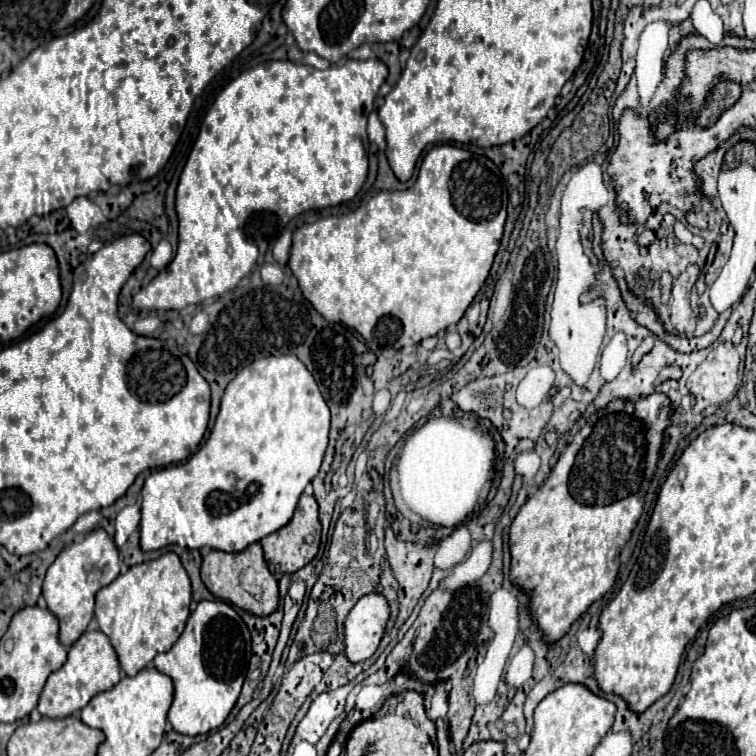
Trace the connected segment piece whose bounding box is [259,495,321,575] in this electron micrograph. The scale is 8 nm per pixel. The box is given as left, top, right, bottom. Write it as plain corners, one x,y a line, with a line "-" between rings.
303,495
299,499
299,505
295,509
293,519
279,531
271,533
269,537
263,537
261,547
265,551
265,561
271,567
273,573
277,575
287,575
287,573
295,573
301,567
305,567
307,563
313,561
313,557
319,551
319,543
321,543
321,521
319,521
319,505
315,501
315,497
307,497

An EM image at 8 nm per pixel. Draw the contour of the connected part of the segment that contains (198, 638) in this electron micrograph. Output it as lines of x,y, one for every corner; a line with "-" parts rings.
201,601
197,605
197,609
189,615
187,627
181,633
181,637
177,639
177,643
167,653
159,653
153,659
155,669
165,673
167,677
171,677
173,685
175,685
175,699
173,699
173,705
171,705
169,717
167,717
169,723
173,725
173,729
177,733
189,735
189,737
217,731
229,717
233,705
237,703
249,659
251,659
251,635
249,635
249,629
245,627
245,639
243,639
241,615
225,601

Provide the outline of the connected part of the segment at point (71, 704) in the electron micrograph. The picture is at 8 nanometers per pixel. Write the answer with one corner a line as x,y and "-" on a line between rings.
87,631
81,635
77,643
71,645
67,663
55,673
51,673
51,677
47,679
37,709
43,717
53,717
53,719
69,717
75,711
81,711
97,693
103,693
105,689
113,689
117,681
121,681
121,667
117,661
117,653
109,643
109,637
101,631
93,631
93,633

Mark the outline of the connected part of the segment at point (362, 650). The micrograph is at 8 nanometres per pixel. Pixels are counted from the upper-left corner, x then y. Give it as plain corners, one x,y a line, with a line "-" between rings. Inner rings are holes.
369,593
355,603
345,619
345,655
349,661
365,661
377,651
389,613
389,603
381,593

